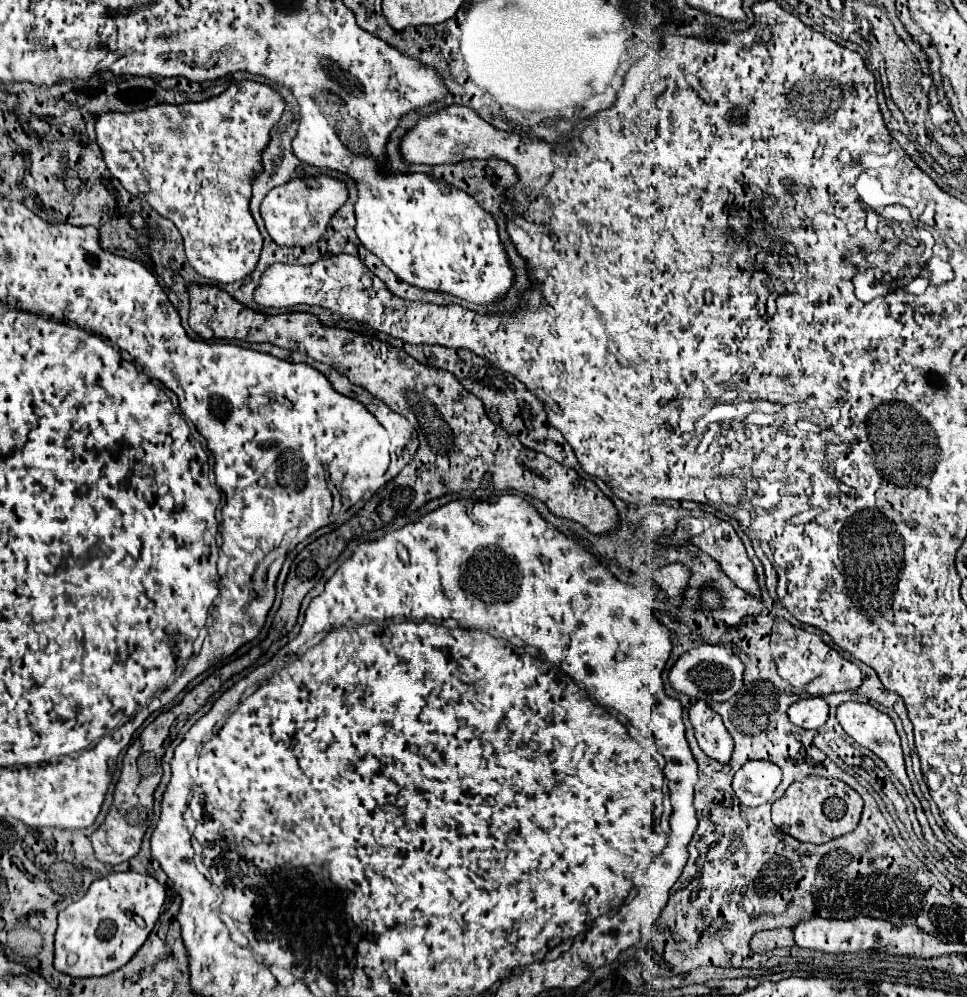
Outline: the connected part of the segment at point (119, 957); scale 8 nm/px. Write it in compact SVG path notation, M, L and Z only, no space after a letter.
M137 872L109 874L95 880L87 894L59 912L55 968L73 978L105 976L125 966L151 934L165 904L165 886Z

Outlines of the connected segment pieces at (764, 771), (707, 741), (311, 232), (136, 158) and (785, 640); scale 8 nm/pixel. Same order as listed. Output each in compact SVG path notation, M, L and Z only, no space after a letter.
M751 760L735 774L733 790L745 806L761 806L771 800L779 782L781 772L777 764L767 760Z
M699 700L695 706L691 706L689 720L695 728L695 738L699 742L699 748L709 758L727 764L731 760L733 740L721 722L721 716L713 712L703 700Z
M307 176L295 178L283 186L273 188L261 202L261 216L273 242L279 246L309 248L317 244L327 232L331 216L345 204L347 188L343 182L331 176Z
M239 82L223 94L187 104L159 104L145 110L121 114L107 112L97 118L97 144L111 174L125 190L145 200L163 218L171 220L185 242L185 254L197 274L215 284L233 284L247 278L261 254L263 236L249 212L251 180L261 172L261 150L269 140L269 130L285 110L283 98L267 84Z
M775 620L773 624L773 638L771 638L771 652L777 664L777 672L783 680L801 688L805 692L815 692L813 696L825 696L833 692L853 690L861 684L861 670L845 660L837 650L827 646L817 634L791 626L787 620Z

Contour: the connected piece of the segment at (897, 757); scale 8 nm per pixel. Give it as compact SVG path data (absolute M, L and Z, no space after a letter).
M843 702L843 704L837 708L837 722L841 724L841 728L843 728L859 746L871 750L873 754L877 754L877 756L887 764L887 768L893 772L893 776L899 778L899 782L905 786L909 798L913 800L913 804L915 804L915 808L917 808L917 818L919 818L921 828L923 828L923 830L931 830L931 828L929 828L929 822L927 822L927 818L925 818L925 814L923 814L923 810L921 810L921 804L919 804L919 800L915 798L915 794L913 794L913 790L911 790L911 782L909 782L909 778L907 778L907 774L905 774L903 750L901 750L899 734L897 734L897 730L895 730L893 720L891 720L887 714L883 714L883 712L879 712L877 708L873 708L871 704Z

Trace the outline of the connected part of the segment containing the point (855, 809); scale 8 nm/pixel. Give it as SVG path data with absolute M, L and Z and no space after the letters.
M809 776L799 782L793 782L785 790L785 794L773 802L771 816L773 816L773 824L785 834L793 836L795 840L811 842L811 844L825 844L857 828L861 810L863 810L861 796L855 790L851 790L845 782L837 778Z

